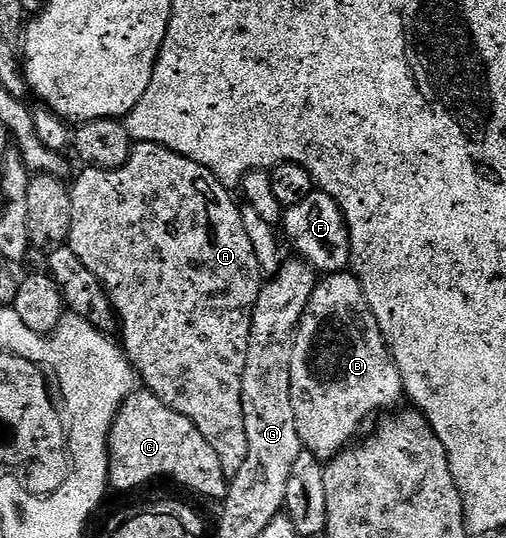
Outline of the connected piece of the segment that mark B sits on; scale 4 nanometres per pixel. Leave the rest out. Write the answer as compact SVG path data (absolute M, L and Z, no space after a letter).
M349 271L327 275L319 279L318 285L314 287L294 337L290 393L292 410L296 414L296 430L302 439L303 449L323 462L332 459L343 448L353 445L359 435L357 432L369 416L377 417L387 410L397 409L401 405L398 403L404 400L400 370L386 349L376 318L370 313L362 293L362 283Z

